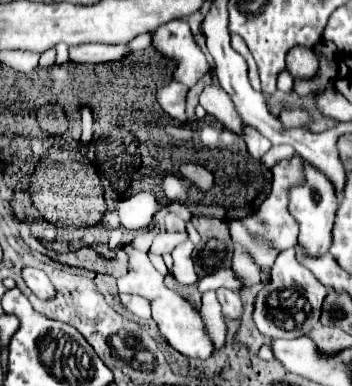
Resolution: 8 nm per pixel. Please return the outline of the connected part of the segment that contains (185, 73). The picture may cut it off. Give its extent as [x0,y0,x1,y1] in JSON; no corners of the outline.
[152,20,214,86]

